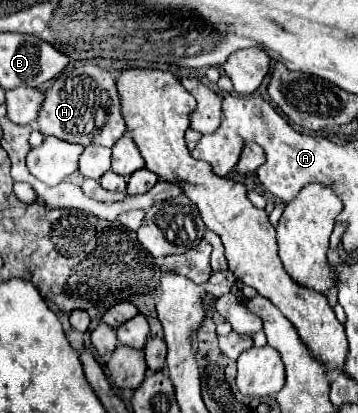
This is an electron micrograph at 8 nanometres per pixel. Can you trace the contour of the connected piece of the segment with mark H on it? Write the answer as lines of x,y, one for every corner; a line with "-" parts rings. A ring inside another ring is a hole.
78,65
62,71
46,91
38,115
38,129
42,135
54,135
70,143
114,147
114,143
124,135
126,125
122,121
120,95
112,73
98,65

